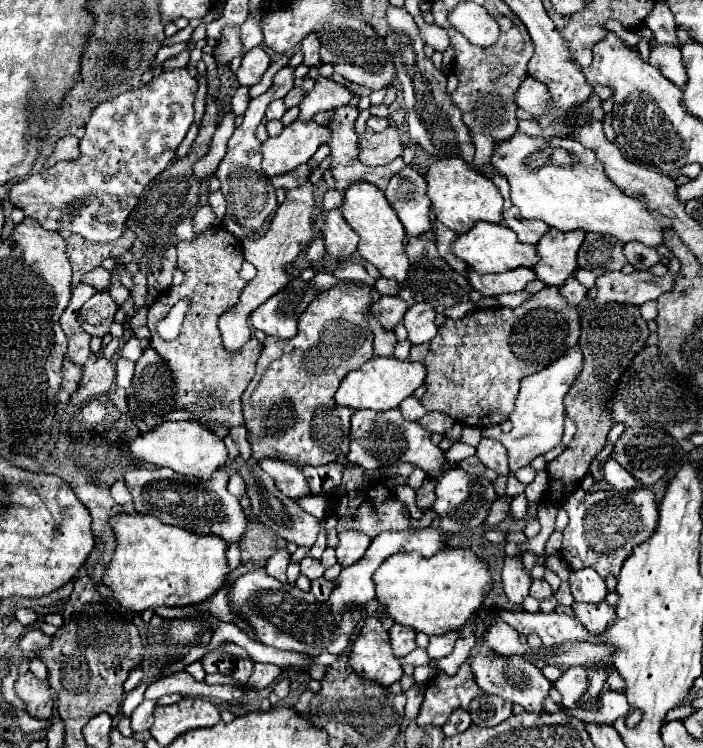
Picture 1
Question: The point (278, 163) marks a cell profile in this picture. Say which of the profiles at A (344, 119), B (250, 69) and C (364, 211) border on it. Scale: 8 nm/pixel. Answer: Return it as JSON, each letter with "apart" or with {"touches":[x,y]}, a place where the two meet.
{"A":{"touches":[329,134]},"B":"apart","C":"apart"}

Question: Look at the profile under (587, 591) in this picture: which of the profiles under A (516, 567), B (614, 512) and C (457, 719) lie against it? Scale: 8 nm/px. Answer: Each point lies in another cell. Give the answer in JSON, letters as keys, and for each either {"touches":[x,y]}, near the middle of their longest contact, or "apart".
{"A":"apart","B":{"touches":[593,568]},"C":"apart"}

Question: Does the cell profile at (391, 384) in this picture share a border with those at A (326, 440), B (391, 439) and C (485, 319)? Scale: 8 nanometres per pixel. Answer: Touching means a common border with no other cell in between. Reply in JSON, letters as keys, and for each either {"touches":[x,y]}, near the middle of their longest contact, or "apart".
{"A":{"touches":[340,384]},"B":{"touches":[376,410]},"C":{"touches":[424,367]}}

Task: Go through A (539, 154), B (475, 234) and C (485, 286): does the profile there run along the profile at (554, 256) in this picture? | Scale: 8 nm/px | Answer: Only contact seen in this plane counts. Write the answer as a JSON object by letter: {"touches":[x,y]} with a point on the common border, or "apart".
{"A":{"touches":[568,230]},"B":{"touches":[536,255]},"C":{"touches":[534,272]}}

